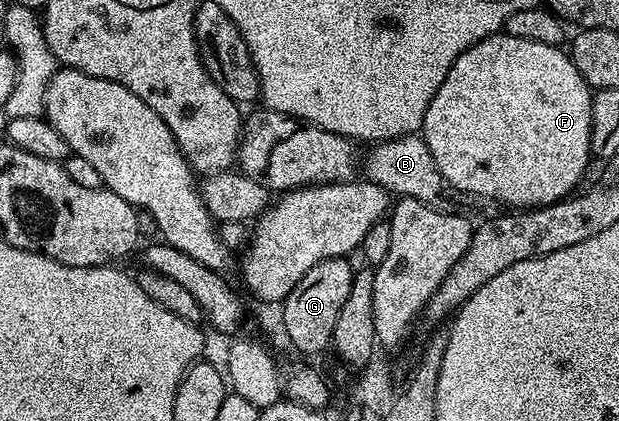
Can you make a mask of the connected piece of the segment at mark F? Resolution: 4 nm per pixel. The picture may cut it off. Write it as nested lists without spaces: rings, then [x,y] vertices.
[[[503,32],[492,34],[454,60],[446,72],[446,80],[442,80],[442,88],[434,92],[434,100],[426,108],[422,137],[430,148],[430,156],[434,156],[434,164],[438,164],[438,172],[454,188],[477,199],[501,202],[504,208],[549,206],[577,189],[575,186],[588,170],[588,162],[593,161],[590,148],[593,93],[573,64],[571,53],[561,47],[518,40],[518,36]]]

